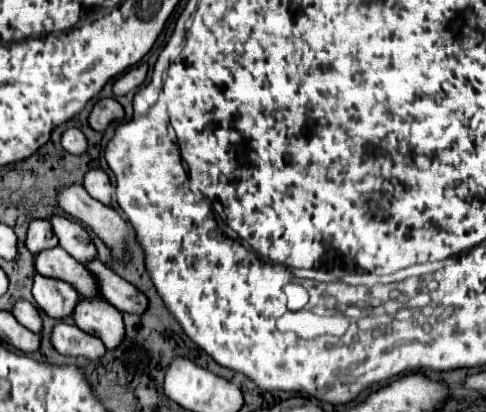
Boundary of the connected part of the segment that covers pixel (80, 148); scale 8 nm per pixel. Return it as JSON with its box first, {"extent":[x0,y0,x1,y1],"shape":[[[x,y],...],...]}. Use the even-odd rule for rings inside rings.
{"extent":[61,127,87,155],"shape":[[[69,127],[69,129],[63,133],[63,137],[61,137],[61,145],[63,145],[65,151],[69,151],[69,153],[73,153],[73,155],[81,155],[81,153],[85,153],[85,149],[87,149],[87,139],[85,139],[85,135],[83,135],[79,129]]]}

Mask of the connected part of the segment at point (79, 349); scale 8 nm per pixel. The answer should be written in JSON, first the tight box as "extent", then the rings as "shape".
{"extent":[51,321,105,359],"shape":[[[59,321],[51,331],[51,343],[61,355],[97,359],[105,353],[105,345],[99,337],[81,331],[77,325]]]}

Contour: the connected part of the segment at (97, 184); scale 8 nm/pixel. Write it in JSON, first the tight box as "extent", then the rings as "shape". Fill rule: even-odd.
{"extent":[83,167,111,205],"shape":[[[91,167],[85,173],[83,187],[87,189],[87,193],[91,193],[91,197],[95,197],[97,201],[103,201],[105,205],[109,205],[109,201],[111,201],[111,183],[109,183],[109,177],[103,169]]]}

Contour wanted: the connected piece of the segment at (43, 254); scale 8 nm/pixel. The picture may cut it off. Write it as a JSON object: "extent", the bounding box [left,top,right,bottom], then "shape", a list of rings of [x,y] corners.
{"extent":[33,245,99,295],"shape":[[[59,245],[55,249],[45,249],[35,253],[33,261],[35,261],[37,273],[45,277],[53,277],[53,279],[71,281],[79,293],[99,295],[99,291],[95,289],[95,281],[91,279],[91,273],[81,269],[81,265],[75,263],[75,259],[67,255]]]}

